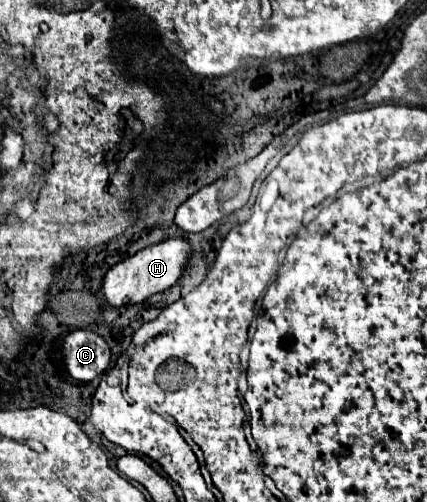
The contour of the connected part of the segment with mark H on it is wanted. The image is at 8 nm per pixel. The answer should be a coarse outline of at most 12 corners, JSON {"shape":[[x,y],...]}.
{"shape":[[183,237],[113,265],[101,293],[111,307],[141,303],[181,277]]}

